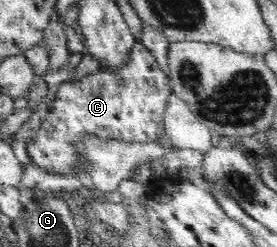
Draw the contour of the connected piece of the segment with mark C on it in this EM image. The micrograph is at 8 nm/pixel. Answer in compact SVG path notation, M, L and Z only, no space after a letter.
M135 41L124 63L104 65L96 75L82 77L75 83L72 78L66 79L56 87L56 93L48 97L48 113L42 117L36 136L25 144L24 156L40 172L82 175L87 171L84 139L96 137L124 144L158 141L165 132L165 115L172 94L168 72L142 42Z

